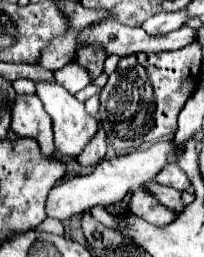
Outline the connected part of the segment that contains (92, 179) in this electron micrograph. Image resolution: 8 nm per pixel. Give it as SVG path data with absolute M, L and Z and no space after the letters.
M159 141L159 143L153 143L145 151L133 151L133 153L115 157L115 159L103 159L89 175L71 177L71 179L55 185L49 193L49 217L65 221L73 215L93 209L95 205L107 207L107 205L119 203L129 193L129 189L133 191L133 189L145 185L147 181L153 181L155 175L169 163L173 149L175 149L173 141Z

